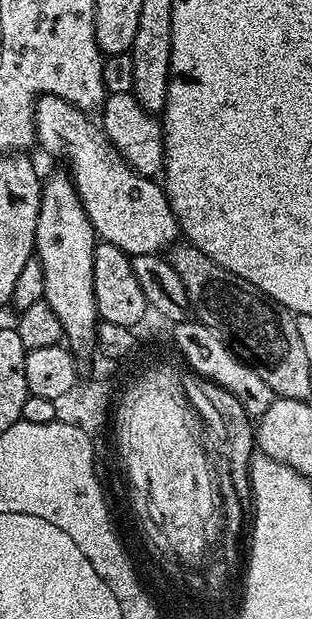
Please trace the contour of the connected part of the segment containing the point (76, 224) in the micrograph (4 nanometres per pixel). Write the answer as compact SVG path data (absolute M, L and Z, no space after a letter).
M69 174L54 175L42 185L42 204L40 217L36 221L36 257L44 269L45 301L52 305L60 325L65 342L71 348L95 346L98 338L99 317L96 309L96 293L92 289L92 261L96 236L88 213L76 193Z

